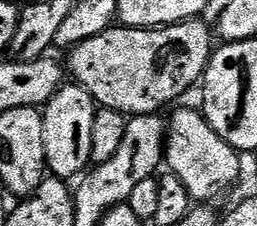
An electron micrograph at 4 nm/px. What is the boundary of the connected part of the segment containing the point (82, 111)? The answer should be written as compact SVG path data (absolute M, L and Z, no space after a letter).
M80 84L69 85L62 85L50 102L45 103L43 117L45 120L45 161L48 169L56 177L73 180L77 173L80 175L90 165L92 132L95 129L99 106L90 90L86 90Z

